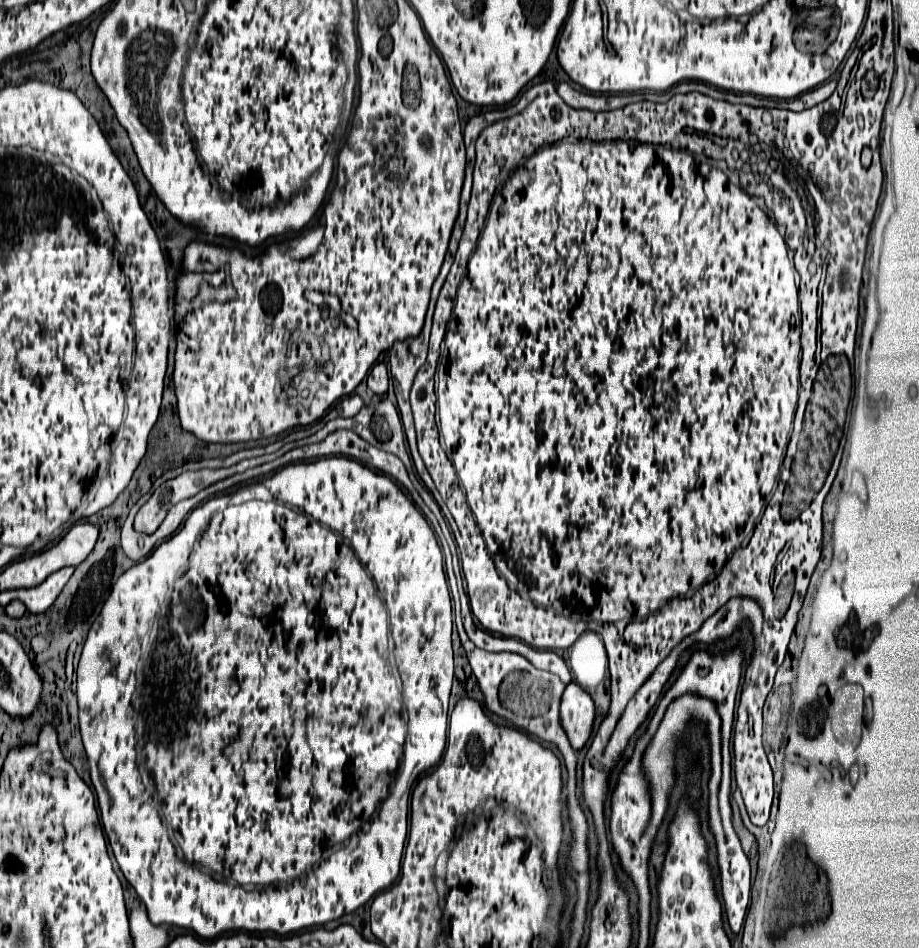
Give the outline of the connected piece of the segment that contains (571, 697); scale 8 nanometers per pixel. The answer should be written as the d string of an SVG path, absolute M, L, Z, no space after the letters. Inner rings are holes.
M570 683L562 695L560 715L572 747L580 751L592 737L592 727L596 719L596 707L590 693L586 693L580 685Z

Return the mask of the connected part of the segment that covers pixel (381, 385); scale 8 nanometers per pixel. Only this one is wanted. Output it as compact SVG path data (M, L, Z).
M376 363L370 373L368 373L368 387L376 393L376 395L384 395L388 389L388 371L384 363Z

